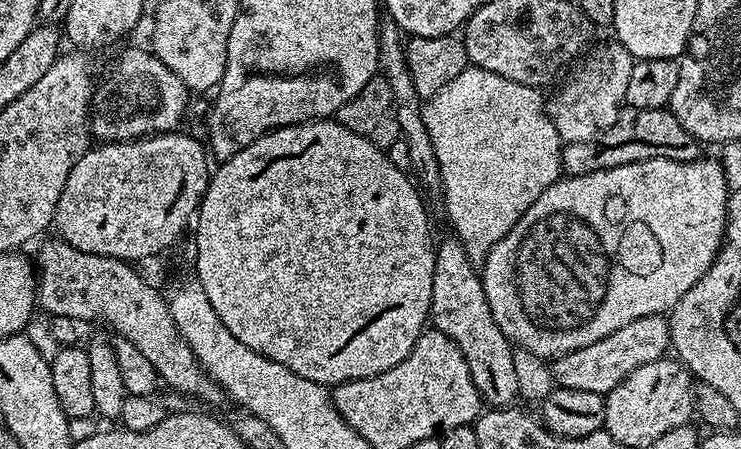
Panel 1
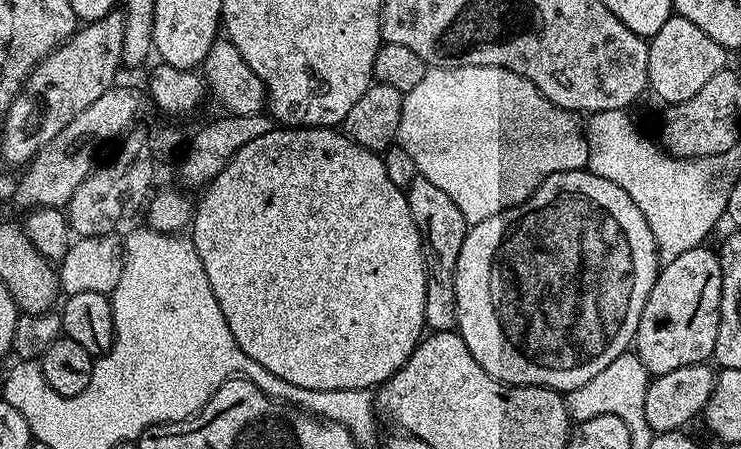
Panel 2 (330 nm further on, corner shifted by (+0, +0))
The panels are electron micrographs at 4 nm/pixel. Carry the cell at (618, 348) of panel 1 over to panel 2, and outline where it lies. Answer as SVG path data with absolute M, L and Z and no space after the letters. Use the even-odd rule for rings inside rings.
M708 246L686 250L686 254L674 258L674 262L663 265L657 271L654 286L646 298L646 306L642 306L642 318L638 322L634 341L634 353L653 377L670 374L670 370L679 370L682 366L694 366L713 359L720 321L721 286L720 257L713 249L711 252Z

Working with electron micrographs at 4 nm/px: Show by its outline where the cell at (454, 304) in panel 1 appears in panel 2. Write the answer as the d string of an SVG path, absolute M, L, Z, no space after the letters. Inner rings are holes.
M417 178L406 189L408 205L414 222L418 226L420 241L424 247L424 269L426 270L426 310L424 327L432 332L450 332L456 327L456 267L462 242L466 238L469 224L462 218L462 210L434 182Z

